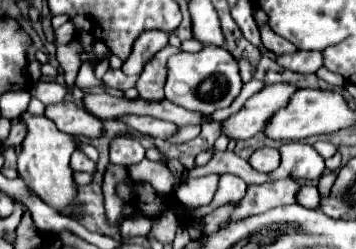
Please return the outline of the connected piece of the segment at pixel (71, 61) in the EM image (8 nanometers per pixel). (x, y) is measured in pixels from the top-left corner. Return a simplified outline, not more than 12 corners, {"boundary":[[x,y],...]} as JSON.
{"boundary":[[77,40],[57,46],[57,60],[65,82],[75,84],[81,66]]}

